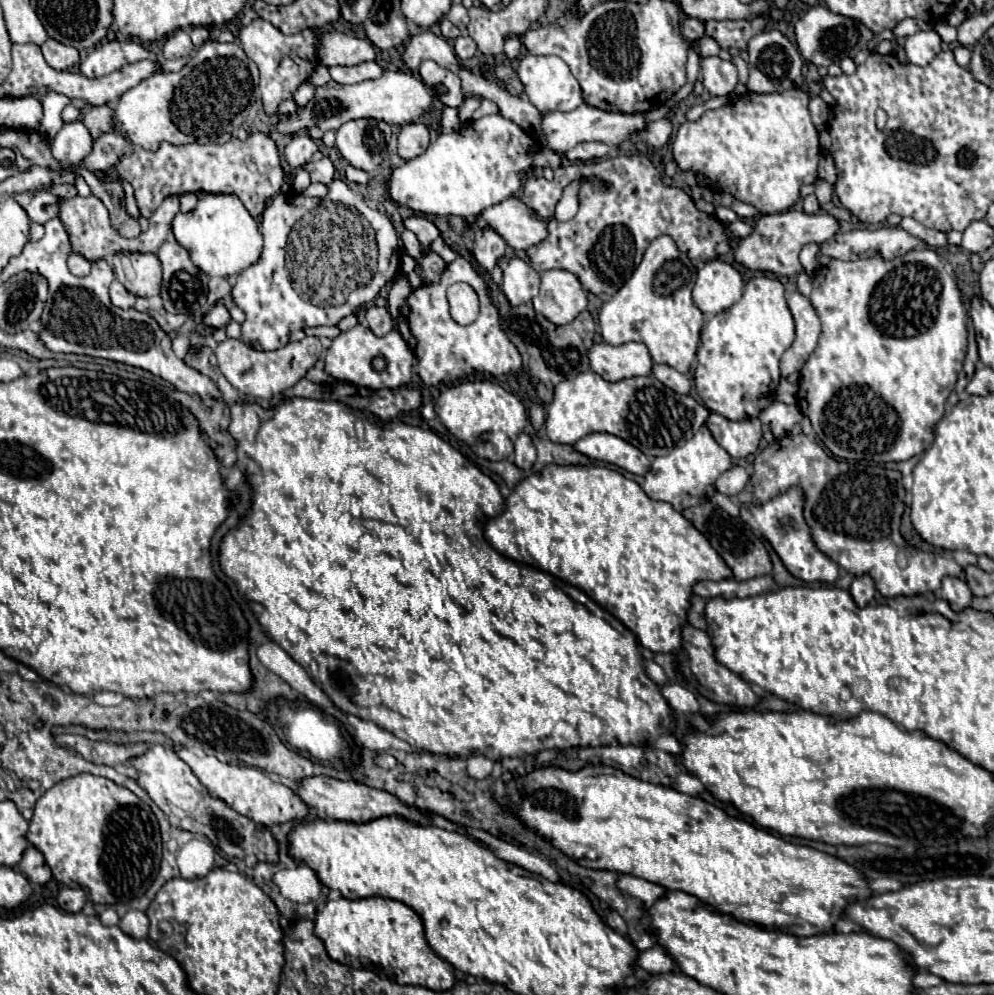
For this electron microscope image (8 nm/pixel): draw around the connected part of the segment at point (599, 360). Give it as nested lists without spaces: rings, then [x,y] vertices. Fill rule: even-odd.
[[[595,343],[589,353],[591,369],[605,381],[651,375],[653,359],[643,343],[623,343],[619,347]]]

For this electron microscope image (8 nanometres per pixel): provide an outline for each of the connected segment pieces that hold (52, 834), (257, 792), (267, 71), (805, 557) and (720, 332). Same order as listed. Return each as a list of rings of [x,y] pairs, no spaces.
[[[89,773],[75,775],[55,783],[47,789],[33,809],[33,819],[29,821],[27,841],[43,853],[53,877],[67,887],[81,887],[89,893],[91,903],[115,905],[127,903],[143,895],[159,873],[161,863],[161,833],[157,819],[147,803],[143,803],[135,793],[125,787],[115,785],[105,777],[95,777]]]
[[[173,745],[173,751],[177,753],[177,757],[181,761],[185,761],[191,767],[195,777],[201,781],[201,785],[207,787],[207,791],[213,797],[225,801],[233,811],[253,819],[255,823],[261,823],[261,825],[269,827],[273,823],[285,823],[285,821],[291,821],[291,819],[303,819],[307,815],[307,805],[297,797],[297,793],[291,787],[275,783],[269,777],[265,777],[261,769],[221,763],[217,757],[211,757],[211,755],[199,757],[199,755],[191,753],[185,745]]]
[[[257,17],[247,27],[239,31],[239,41],[247,57],[251,57],[259,71],[261,71],[261,101],[267,115],[275,115],[277,107],[285,99],[293,99],[293,93],[299,89],[301,83],[307,83],[313,75],[315,67],[319,65],[319,35],[329,33],[325,27],[311,27],[303,29],[295,35],[283,35],[277,27],[269,21]]]
[[[791,487],[789,491],[757,505],[757,503],[741,503],[741,519],[757,533],[761,533],[769,545],[775,549],[775,553],[781,557],[783,565],[787,567],[787,571],[805,581],[805,583],[813,583],[813,581],[825,581],[825,583],[833,583],[839,577],[839,565],[835,565],[835,561],[831,561],[825,553],[821,553],[813,541],[811,535],[811,527],[807,525],[805,517],[803,517],[803,507],[805,507],[805,493],[801,487]]]
[[[769,277],[751,279],[745,285],[743,297],[723,313],[717,313],[713,319],[709,319],[701,329],[701,345],[697,349],[695,387],[705,407],[731,421],[745,421],[745,419],[759,417],[759,413],[773,403],[773,397],[781,379],[779,359],[785,353],[785,349],[791,347],[793,339],[795,339],[795,327],[783,295],[783,285],[777,279],[769,279]]]

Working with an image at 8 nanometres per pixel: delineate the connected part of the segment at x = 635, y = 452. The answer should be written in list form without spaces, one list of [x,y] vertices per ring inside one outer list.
[[[591,433],[583,437],[577,441],[575,451],[605,463],[613,463],[633,475],[645,475],[649,469],[649,459],[639,449],[609,433]]]

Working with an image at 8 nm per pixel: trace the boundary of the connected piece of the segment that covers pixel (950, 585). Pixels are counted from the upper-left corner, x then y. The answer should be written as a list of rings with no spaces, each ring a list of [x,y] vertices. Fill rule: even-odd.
[[[945,577],[943,585],[941,585],[941,597],[945,601],[949,601],[951,609],[961,613],[965,609],[971,607],[971,589],[967,587],[967,583],[959,577]]]

